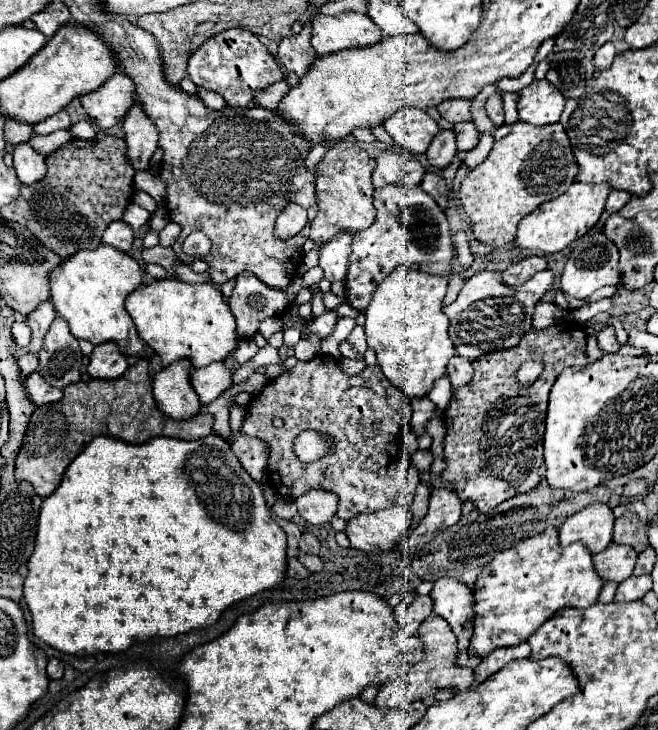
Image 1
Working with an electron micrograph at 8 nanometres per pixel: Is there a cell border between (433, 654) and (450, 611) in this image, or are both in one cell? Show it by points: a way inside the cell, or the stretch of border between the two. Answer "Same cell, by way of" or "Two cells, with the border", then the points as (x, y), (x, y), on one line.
Two cells, with the border (433, 613), (444, 618), (456, 635), (459, 650), (456, 659), (458, 666), (474, 671)

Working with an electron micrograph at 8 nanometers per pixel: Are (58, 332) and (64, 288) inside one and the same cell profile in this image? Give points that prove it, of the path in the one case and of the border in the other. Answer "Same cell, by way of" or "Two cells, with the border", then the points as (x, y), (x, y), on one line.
Two cells, with the border (57, 315), (60, 315), (68, 322), (72, 336), (79, 340)

